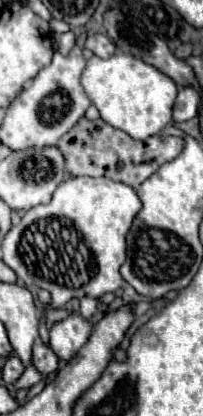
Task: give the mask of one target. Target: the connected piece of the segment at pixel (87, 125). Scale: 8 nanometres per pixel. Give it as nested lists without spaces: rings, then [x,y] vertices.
[[[86,119],[78,121],[70,133],[62,135],[58,139],[60,153],[66,157],[66,171],[70,175],[88,175],[88,177],[108,177],[124,185],[140,185],[146,181],[152,173],[158,171],[160,165],[166,161],[172,161],[178,157],[178,153],[184,147],[184,141],[180,137],[168,137],[168,135],[152,135],[146,141],[136,141],[130,135],[122,133],[120,129],[114,129],[112,125],[104,123],[102,119]]]

